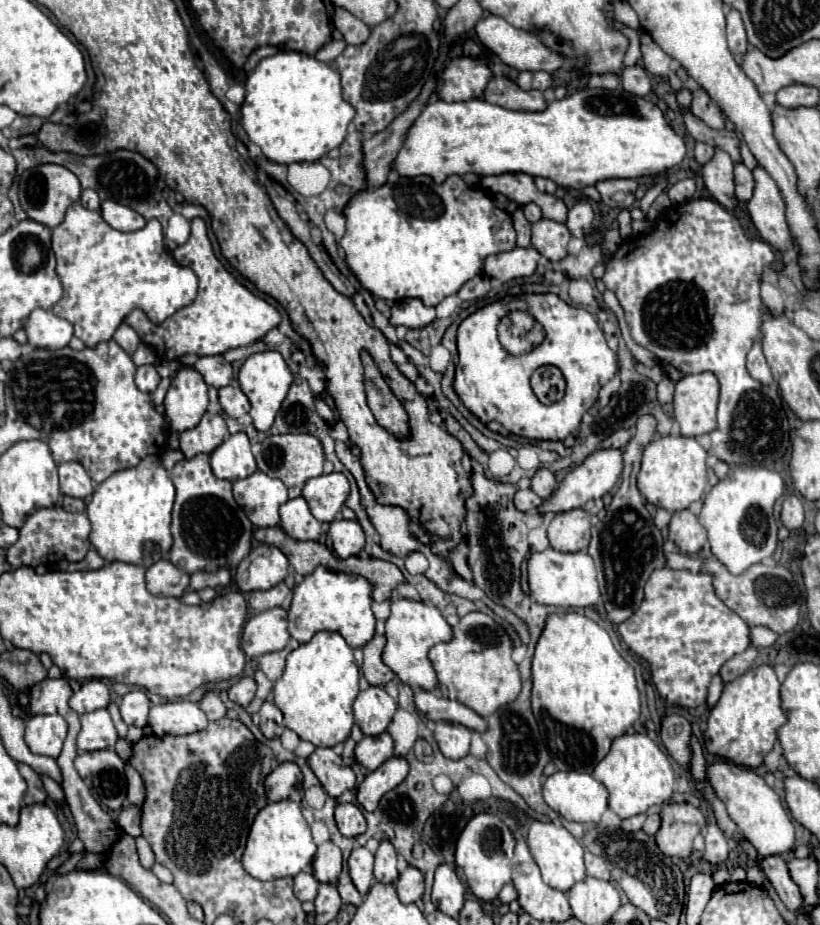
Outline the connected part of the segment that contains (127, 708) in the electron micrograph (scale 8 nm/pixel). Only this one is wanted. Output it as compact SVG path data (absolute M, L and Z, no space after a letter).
M130 691L120 701L120 715L126 725L144 727L148 723L148 711L150 711L150 699L144 691Z

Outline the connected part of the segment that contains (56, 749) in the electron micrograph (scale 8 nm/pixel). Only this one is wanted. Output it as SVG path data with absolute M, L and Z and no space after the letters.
M34 715L26 723L26 745L32 753L58 757L66 737L66 721L60 715Z

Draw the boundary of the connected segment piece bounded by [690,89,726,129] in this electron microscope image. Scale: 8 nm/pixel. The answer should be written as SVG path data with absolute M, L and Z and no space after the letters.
M704 89L692 91L692 107L690 107L690 111L712 129L724 129L724 125L726 125L720 107L708 97L708 93Z

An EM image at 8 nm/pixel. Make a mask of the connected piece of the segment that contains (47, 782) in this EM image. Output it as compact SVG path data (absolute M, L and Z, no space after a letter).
M40 775L40 779L42 779L42 783L44 783L44 789L48 791L48 795L56 801L56 803L60 803L64 797L64 793L62 793L62 789L60 789L60 785L52 779L52 777L48 777L48 775Z

